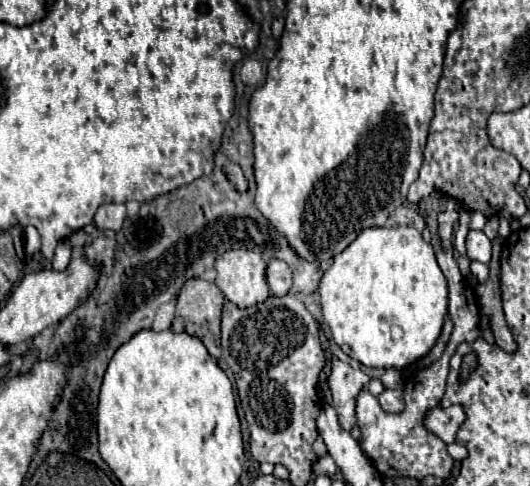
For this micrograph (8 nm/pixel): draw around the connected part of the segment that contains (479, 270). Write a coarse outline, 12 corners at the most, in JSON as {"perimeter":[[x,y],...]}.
{"perimeter":[[471,261],[471,275],[477,277],[481,285],[489,279],[489,267]]}

